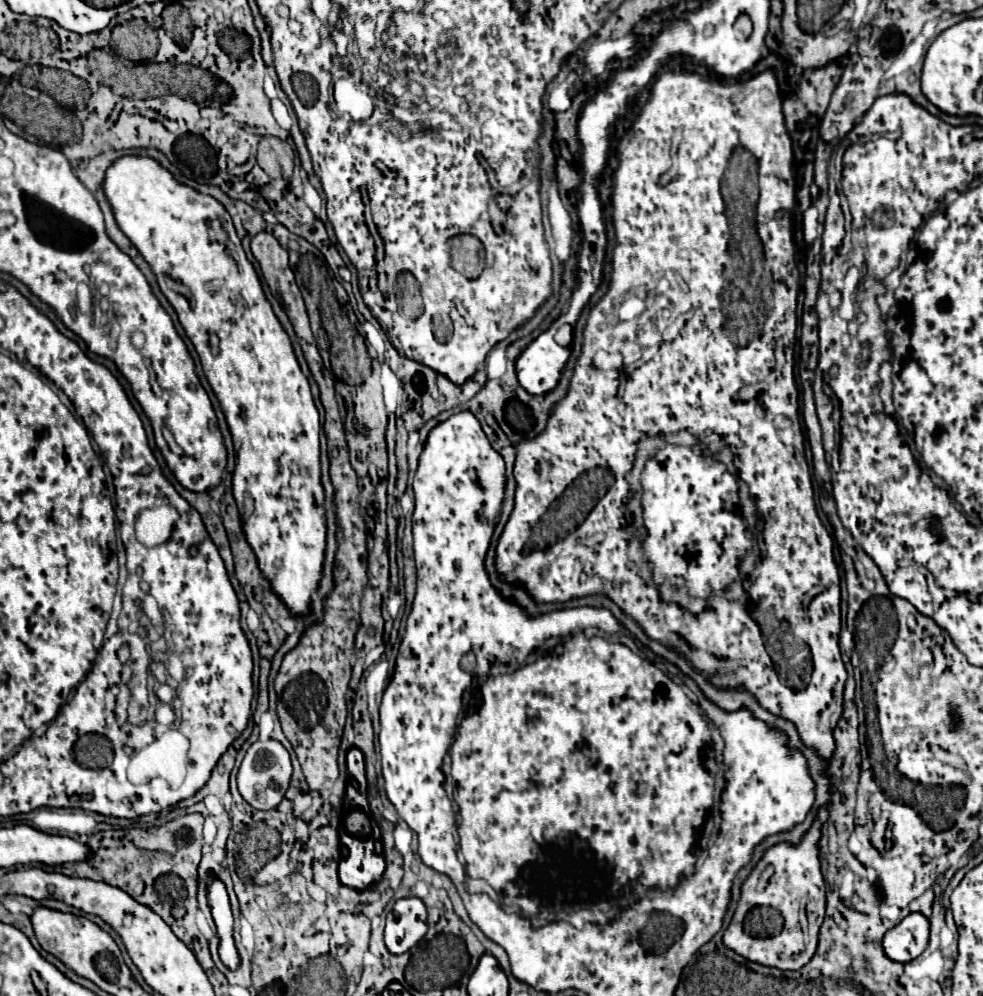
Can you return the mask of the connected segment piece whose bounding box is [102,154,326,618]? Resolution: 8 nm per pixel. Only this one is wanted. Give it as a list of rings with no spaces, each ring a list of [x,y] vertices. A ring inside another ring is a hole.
[[[142,154],[116,158],[106,170],[102,190],[112,206],[118,228],[150,264],[162,294],[176,310],[186,336],[196,346],[204,374],[222,404],[236,448],[234,498],[238,508],[244,508],[246,496],[252,500],[252,512],[244,516],[242,530],[256,556],[258,570],[270,582],[272,592],[282,600],[292,618],[308,616],[310,596],[320,588],[322,580],[326,514],[324,488],[320,482],[320,414],[308,378],[302,374],[296,360],[292,342],[264,296],[260,278],[244,254],[230,214],[214,196],[200,194],[178,182],[160,162]],[[212,224],[220,224],[218,236],[212,234]],[[212,334],[218,338],[218,348],[210,344]]]

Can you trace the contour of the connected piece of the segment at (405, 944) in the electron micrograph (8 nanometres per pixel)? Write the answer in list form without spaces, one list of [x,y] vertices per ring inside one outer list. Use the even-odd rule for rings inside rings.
[[[420,898],[398,900],[386,916],[384,942],[392,954],[404,954],[426,934],[426,906]]]

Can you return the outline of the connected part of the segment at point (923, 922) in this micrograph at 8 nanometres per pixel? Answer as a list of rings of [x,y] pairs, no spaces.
[[[912,912],[898,926],[888,930],[882,940],[884,954],[892,962],[910,962],[918,958],[928,944],[928,920],[926,916]]]

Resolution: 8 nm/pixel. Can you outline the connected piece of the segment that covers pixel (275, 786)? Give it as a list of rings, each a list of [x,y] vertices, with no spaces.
[[[258,740],[256,744],[252,744],[252,748],[248,748],[248,752],[240,764],[238,790],[252,808],[272,810],[282,802],[290,776],[292,776],[292,766],[290,766],[290,756],[288,756],[286,748],[276,740],[266,740],[266,742]]]

